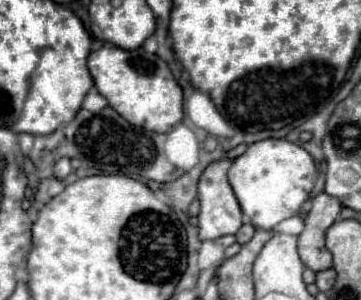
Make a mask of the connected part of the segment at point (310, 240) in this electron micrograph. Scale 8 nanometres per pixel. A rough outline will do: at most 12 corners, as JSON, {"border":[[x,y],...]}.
{"border":[[312,199],[298,253],[306,267],[332,267],[326,229],[340,219],[338,199]]}

